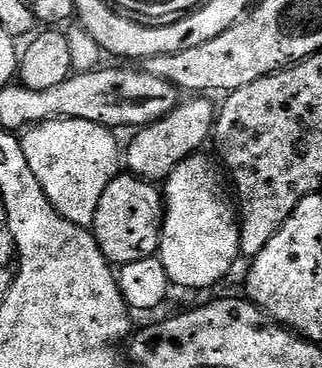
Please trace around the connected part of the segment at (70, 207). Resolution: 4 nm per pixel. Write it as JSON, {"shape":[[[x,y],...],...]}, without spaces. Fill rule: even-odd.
{"shape":[[[55,118],[49,122],[38,122],[20,135],[23,156],[27,156],[27,164],[31,172],[35,172],[35,180],[39,180],[47,200],[68,222],[86,228],[92,227],[99,200],[103,200],[103,192],[107,192],[107,184],[111,184],[111,180],[118,177],[117,162],[119,166],[123,154],[119,146],[117,150],[117,138],[113,134],[116,133],[110,127],[99,122],[79,118]]]}

